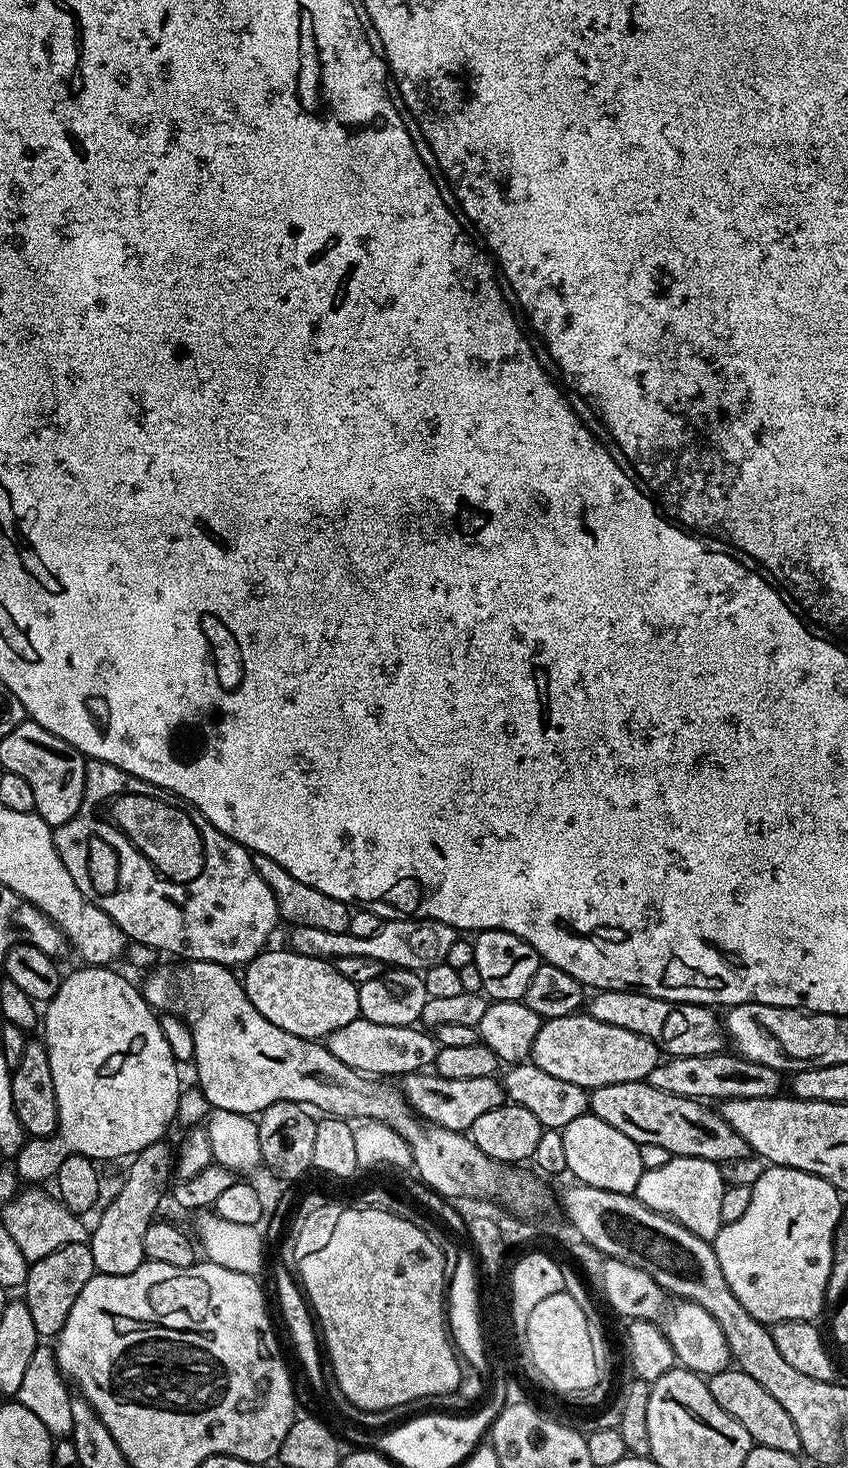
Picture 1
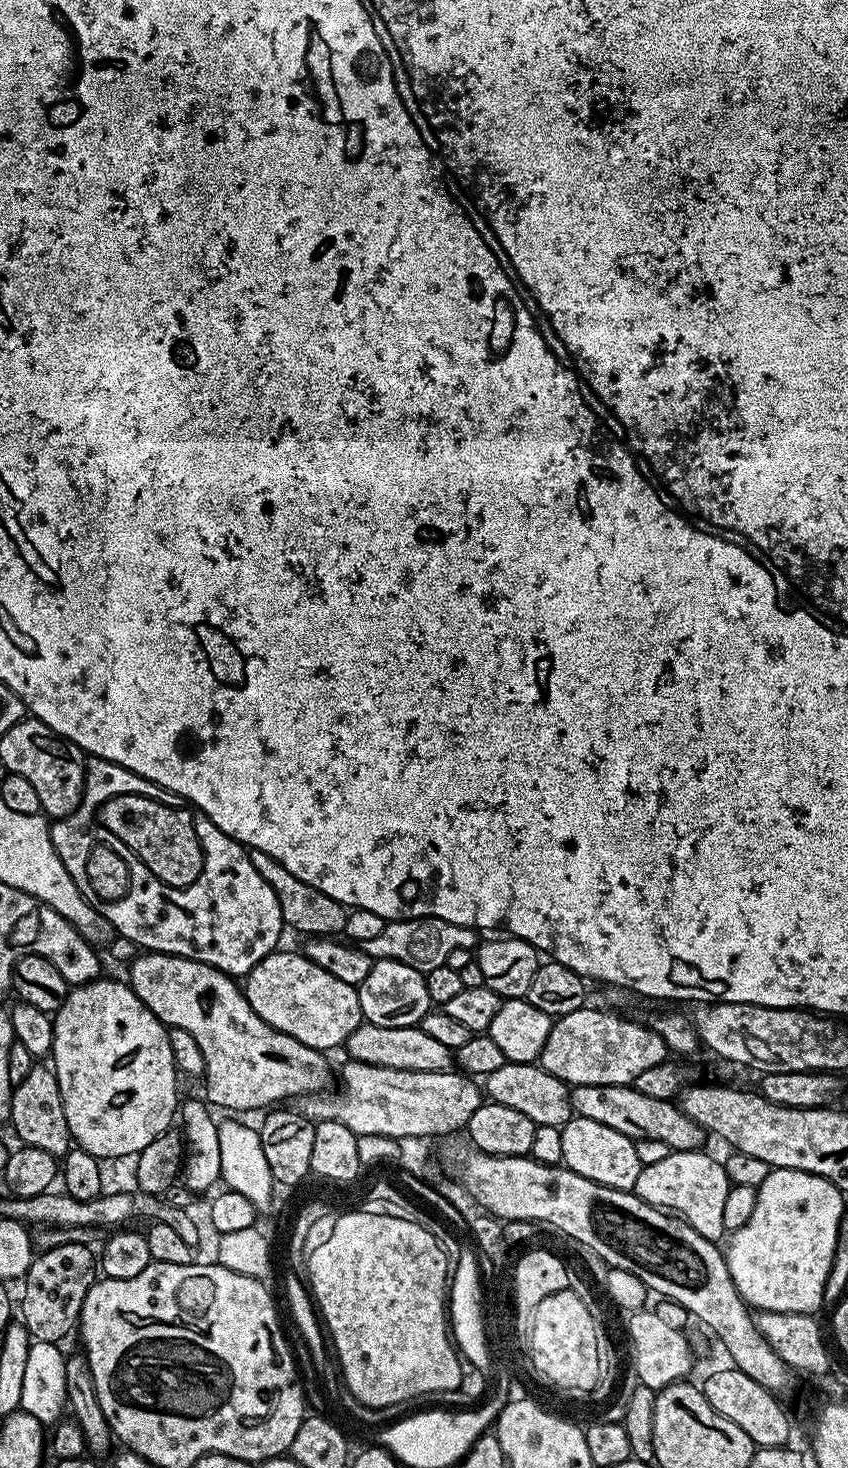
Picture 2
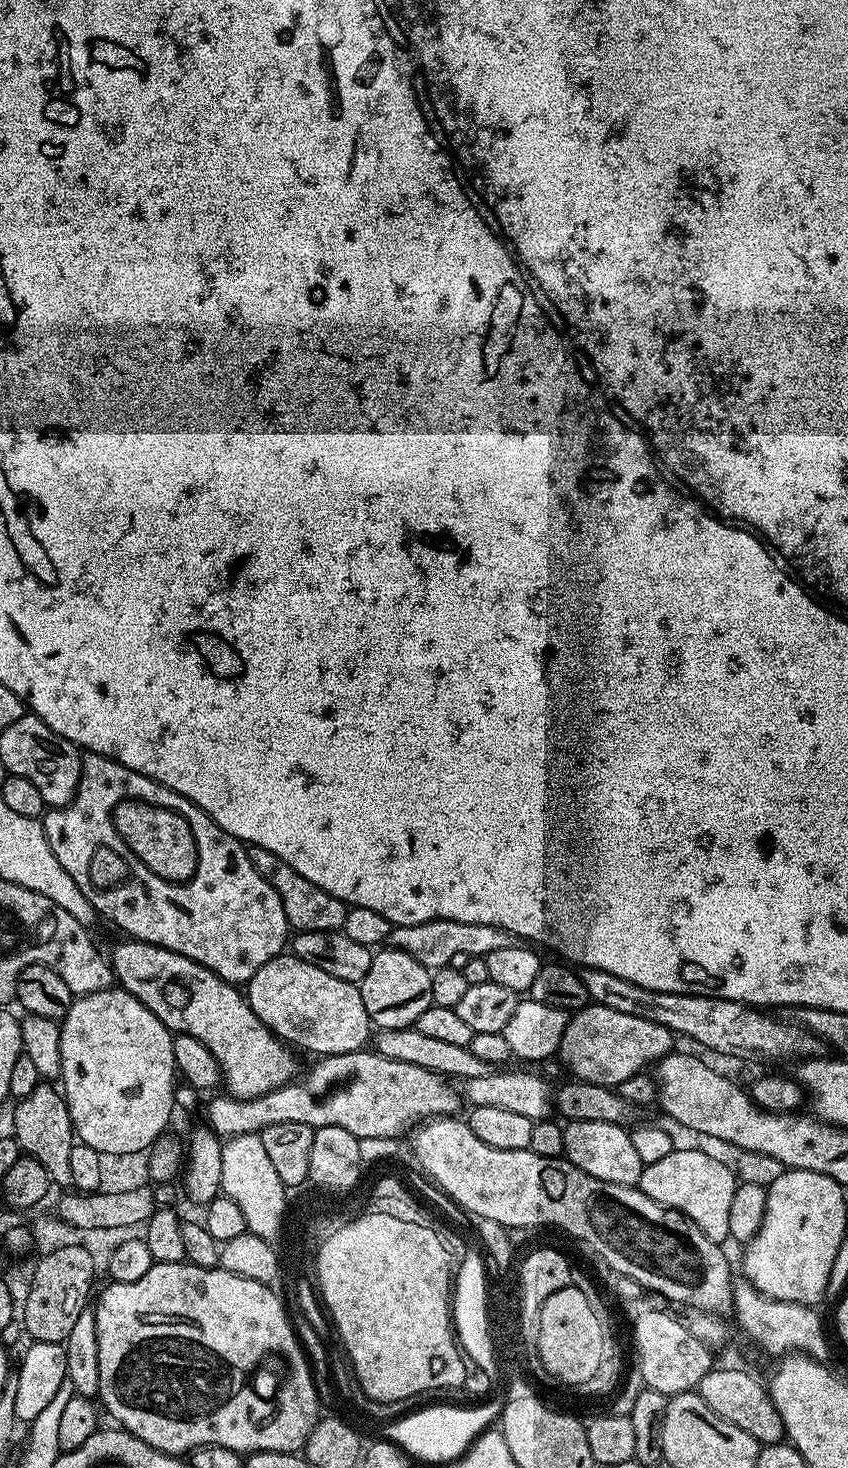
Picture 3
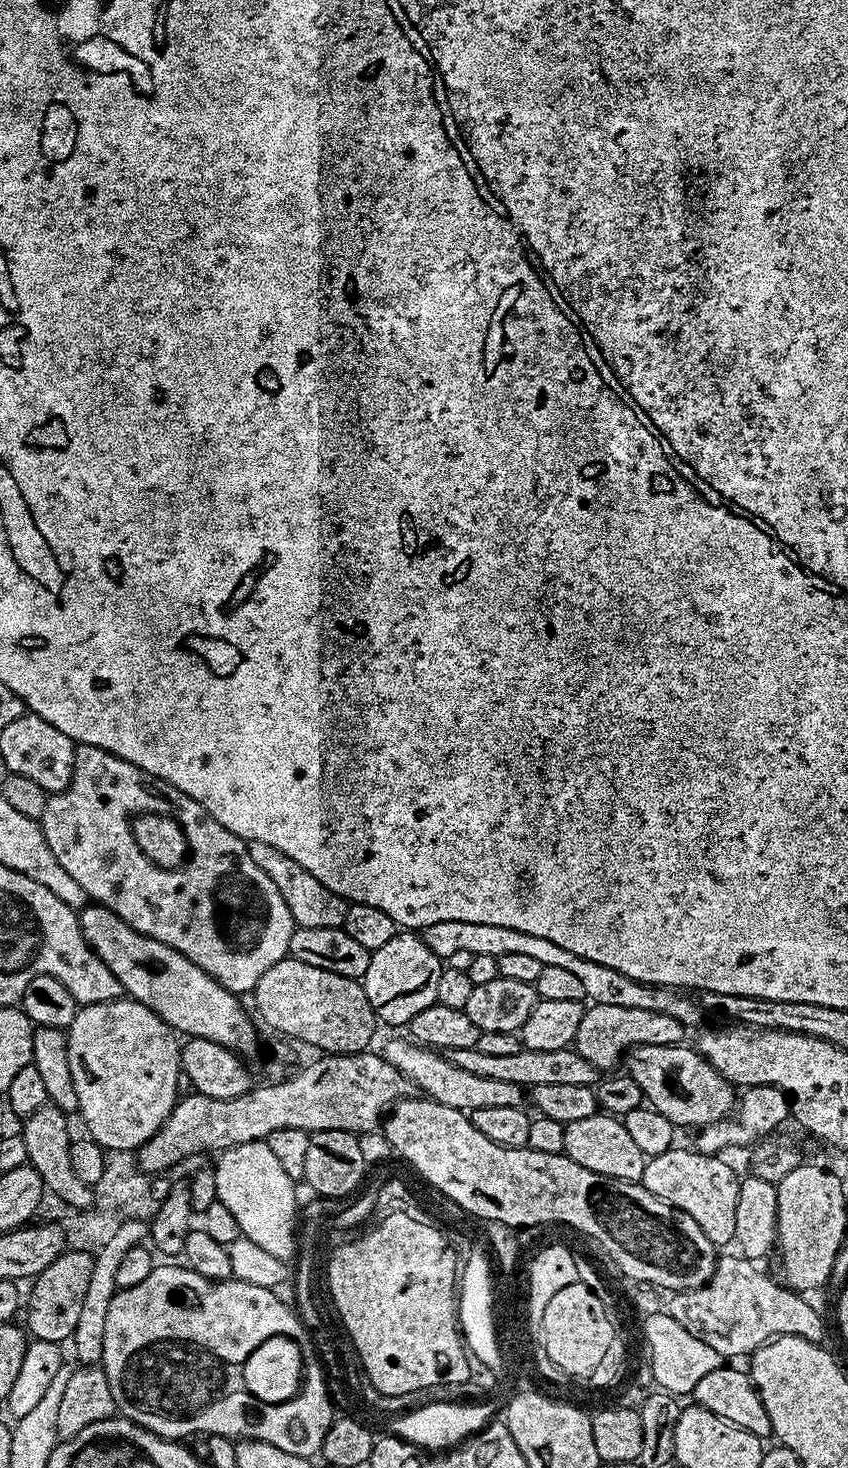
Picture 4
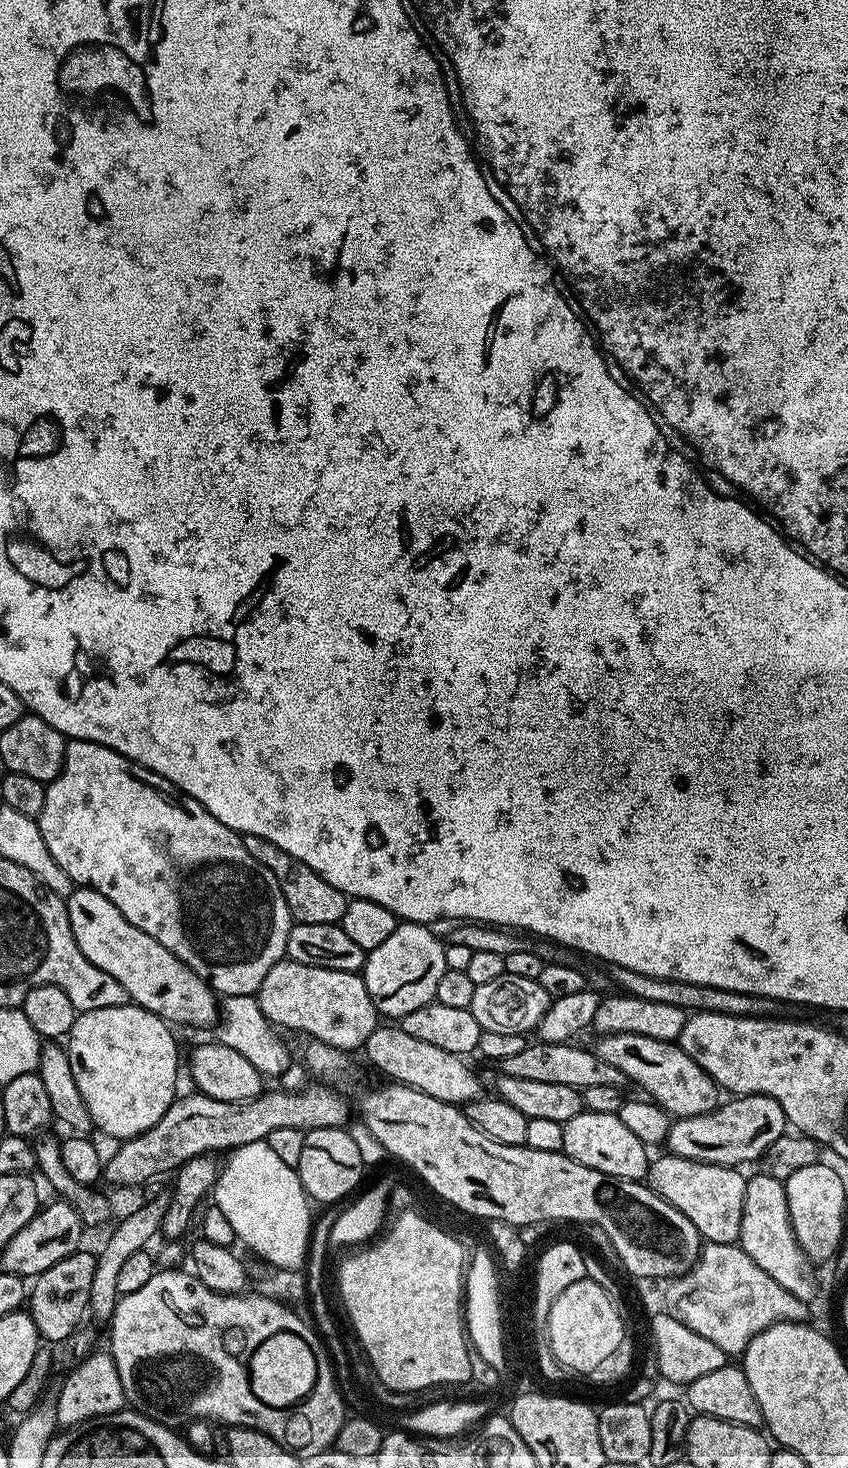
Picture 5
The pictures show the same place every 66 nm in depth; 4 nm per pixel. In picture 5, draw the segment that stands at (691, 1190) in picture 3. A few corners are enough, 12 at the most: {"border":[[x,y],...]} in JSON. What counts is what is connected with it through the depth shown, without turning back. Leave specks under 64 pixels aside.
{"border":[[663,1154],[646,1183],[710,1244],[735,1244],[739,1167]]}

